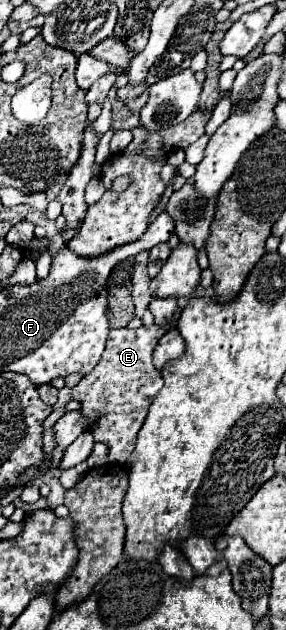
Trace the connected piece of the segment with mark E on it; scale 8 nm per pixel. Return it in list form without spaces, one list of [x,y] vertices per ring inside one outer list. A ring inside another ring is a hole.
[[[176,309],[176,317],[168,327],[160,325],[142,325],[140,329],[112,329],[106,349],[98,365],[72,389],[76,401],[82,403],[82,413],[88,415],[88,431],[94,433],[96,441],[102,441],[110,447],[112,463],[126,463],[134,451],[136,435],[148,415],[154,395],[162,389],[164,381],[160,371],[152,365],[152,351],[158,339],[176,327],[176,319],[180,317],[180,309]]]

